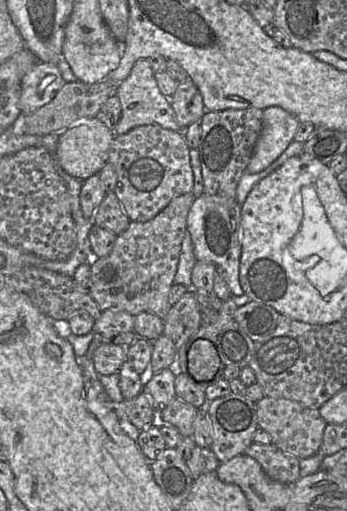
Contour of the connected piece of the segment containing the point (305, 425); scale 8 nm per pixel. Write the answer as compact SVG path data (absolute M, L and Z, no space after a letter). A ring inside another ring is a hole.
M264 396L256 402L258 427L271 437L271 443L287 454L300 459L313 456L319 450L327 425L318 409L308 408L299 402Z

